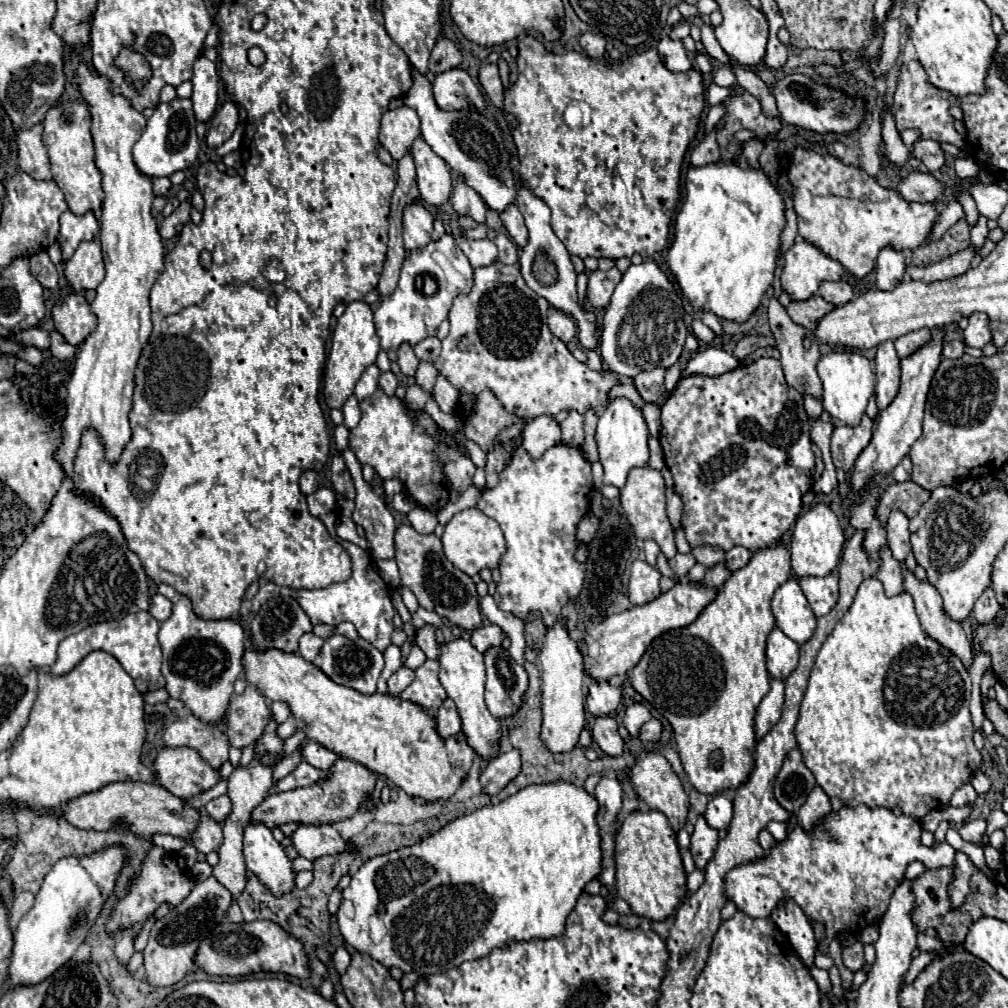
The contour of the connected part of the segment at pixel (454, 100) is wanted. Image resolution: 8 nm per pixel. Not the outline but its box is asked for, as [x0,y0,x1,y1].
[432,68,484,108]

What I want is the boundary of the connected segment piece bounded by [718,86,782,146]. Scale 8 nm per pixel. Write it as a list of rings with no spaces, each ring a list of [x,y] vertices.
[[[736,86],[736,96],[730,102],[724,102],[728,114],[726,114],[726,124],[724,128],[718,132],[718,144],[726,146],[728,140],[732,138],[734,132],[738,132],[740,128],[748,128],[754,130],[758,134],[758,138],[768,136],[768,134],[776,134],[782,128],[780,118],[766,118],[760,110],[760,102],[748,94],[744,88]]]

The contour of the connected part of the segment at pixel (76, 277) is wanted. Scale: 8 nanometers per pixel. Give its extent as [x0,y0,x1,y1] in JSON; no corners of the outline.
[64,242,104,292]

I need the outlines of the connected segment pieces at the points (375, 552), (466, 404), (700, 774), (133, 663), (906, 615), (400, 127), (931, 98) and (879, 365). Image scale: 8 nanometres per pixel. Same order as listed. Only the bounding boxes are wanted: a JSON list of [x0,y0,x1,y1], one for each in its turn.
[[344,448,396,560],[434,262,620,418],[630,544,790,794],[50,612,164,694],[794,578,982,820],[380,106,420,160],[892,64,964,146],[876,340,900,410]]

